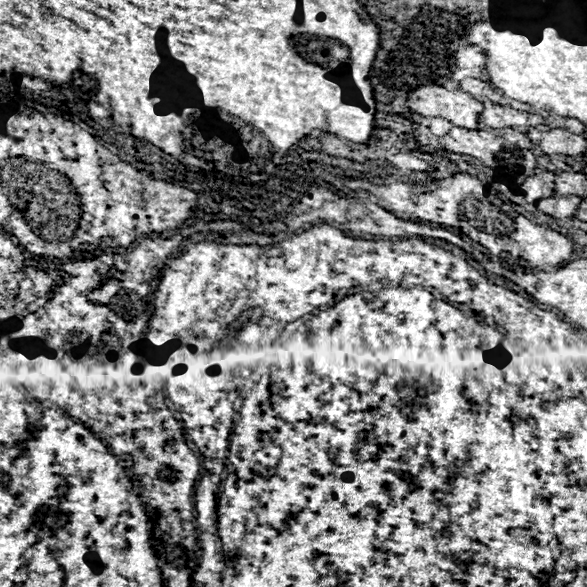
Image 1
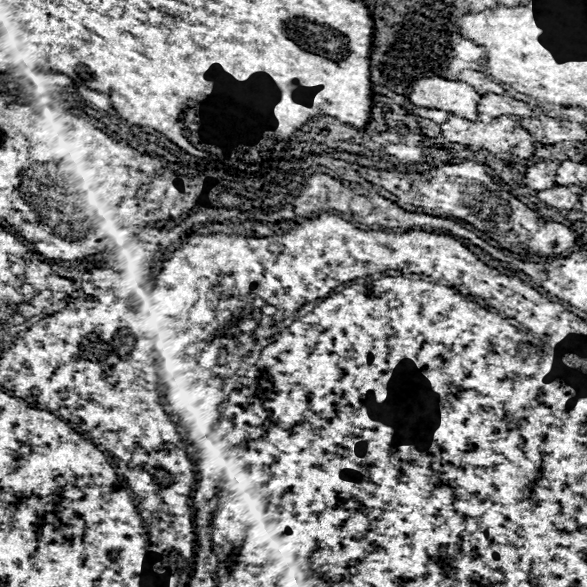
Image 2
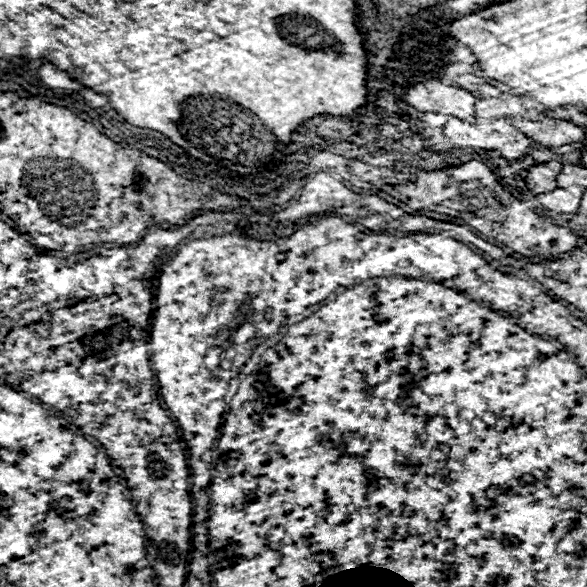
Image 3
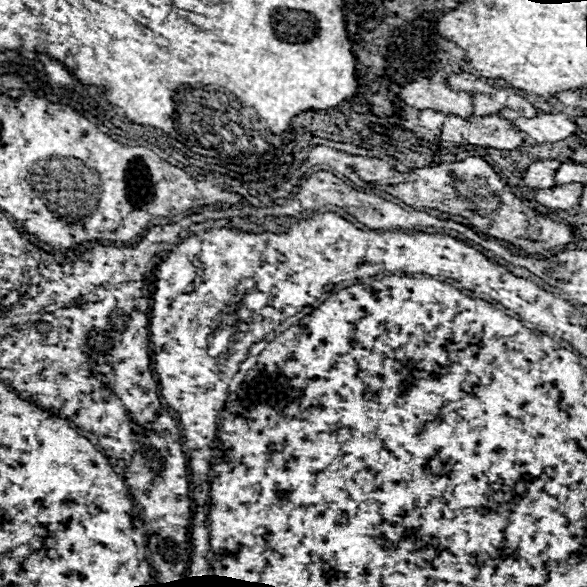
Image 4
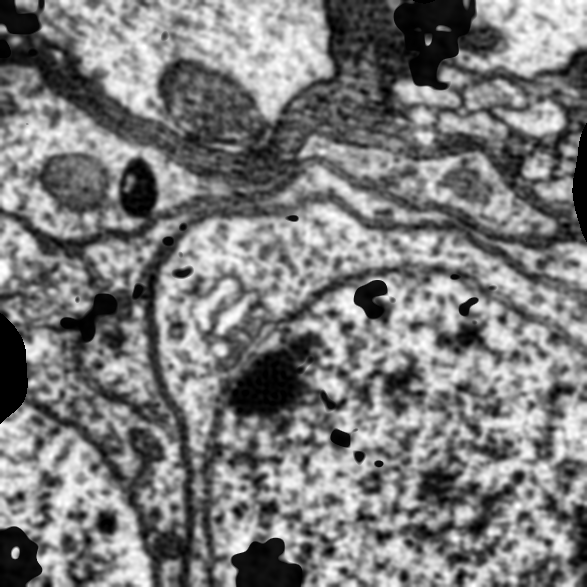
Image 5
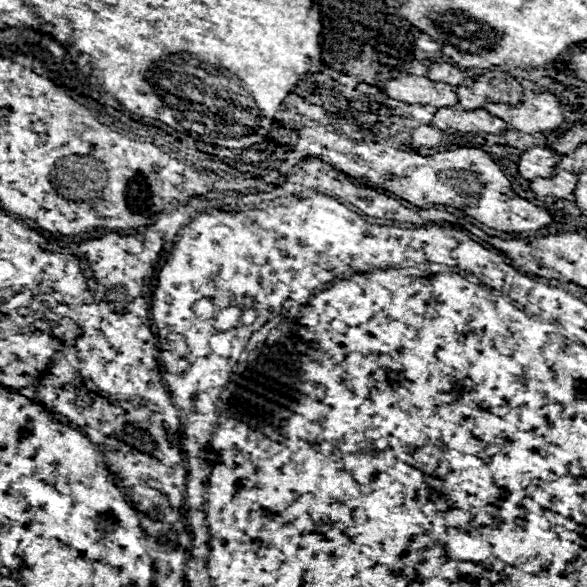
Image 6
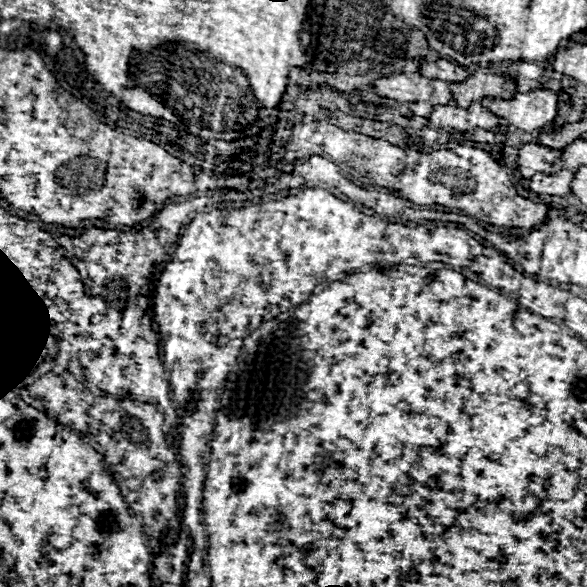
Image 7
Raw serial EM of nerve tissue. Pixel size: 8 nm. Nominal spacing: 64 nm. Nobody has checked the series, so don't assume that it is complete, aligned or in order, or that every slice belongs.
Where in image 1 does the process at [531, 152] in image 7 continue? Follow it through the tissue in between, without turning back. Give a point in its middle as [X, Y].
[534, 188]

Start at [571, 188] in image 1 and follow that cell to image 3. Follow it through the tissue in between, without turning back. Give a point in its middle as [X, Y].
[570, 176]

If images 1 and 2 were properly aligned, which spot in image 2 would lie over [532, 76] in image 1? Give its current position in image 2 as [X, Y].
[536, 70]

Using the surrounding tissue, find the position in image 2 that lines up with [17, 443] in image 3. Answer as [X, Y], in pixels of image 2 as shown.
[21, 449]

